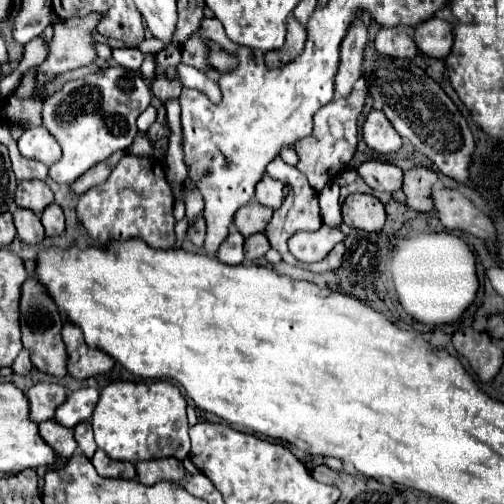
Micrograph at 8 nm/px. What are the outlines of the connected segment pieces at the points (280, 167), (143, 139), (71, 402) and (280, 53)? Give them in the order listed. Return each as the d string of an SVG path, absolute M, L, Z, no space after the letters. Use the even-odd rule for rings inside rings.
M276 157L276 161L272 161L272 163L268 165L266 173L268 173L270 177L274 177L274 179L280 179L280 181L288 187L288 195L286 195L282 207L274 211L274 215L272 215L270 223L266 225L264 233L266 233L268 241L270 241L270 245L282 255L282 261L300 267L300 261L296 261L296 259L292 257L292 253L288 251L288 239L290 239L296 231L312 231L312 229L320 229L320 227L322 227L320 209L318 209L318 193L308 185L306 177L304 177L296 167L286 165L280 157Z
M138 133L136 137L134 137L134 141L132 141L132 145L126 149L126 153L128 155L140 155L140 157L150 157L152 153L154 153L154 149L152 149L152 143L150 143L150 139L146 137L146 135L142 135L142 133Z
M84 387L84 389L72 391L68 399L56 409L54 419L72 429L74 425L88 421L92 417L96 403L98 403L98 389Z
M290 17L288 19L286 43L276 51L266 53L266 67L278 69L278 67L290 63L292 59L296 59L304 51L304 43L306 43L306 29L294 17Z

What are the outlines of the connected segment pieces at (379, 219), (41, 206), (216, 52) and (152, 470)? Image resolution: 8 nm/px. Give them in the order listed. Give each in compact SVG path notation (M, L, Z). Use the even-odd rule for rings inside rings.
M364 193L348 195L342 205L342 217L344 223L354 229L376 233L384 227L386 221L384 203L374 195L364 195Z
M30 179L20 181L16 189L16 205L24 209L32 209L36 213L42 213L50 203L54 203L54 193L44 181Z
M210 45L210 61L220 71L228 71L228 69L236 67L236 59L232 55L224 53L222 49L218 49L216 45Z
M174 457L138 461L136 469L138 469L138 481L144 485L154 485L158 481L180 481L186 475L182 461Z

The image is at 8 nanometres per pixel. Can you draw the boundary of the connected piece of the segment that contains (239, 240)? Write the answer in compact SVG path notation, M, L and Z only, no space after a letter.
M232 229L230 235L224 239L224 243L218 247L216 251L216 259L220 259L222 263L228 263L228 265L238 265L244 261L244 253L242 253L242 243L244 243L244 237Z

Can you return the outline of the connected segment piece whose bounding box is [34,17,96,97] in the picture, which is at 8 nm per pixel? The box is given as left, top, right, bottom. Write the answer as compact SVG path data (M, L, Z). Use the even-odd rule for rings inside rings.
M96 17L54 23L54 39L48 45L48 57L36 67L34 97L40 97L46 83L60 73L80 69L96 59L96 51L92 49L92 33L96 33Z

